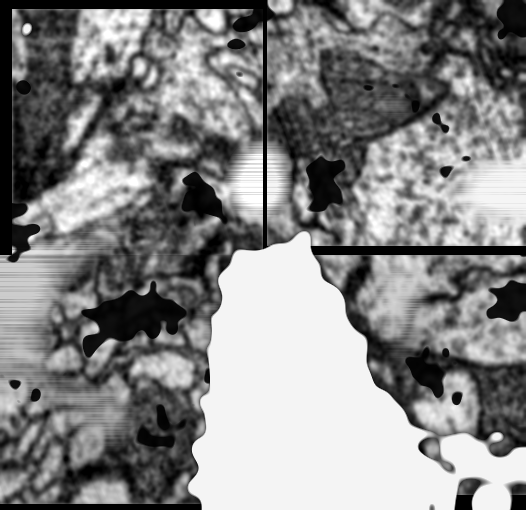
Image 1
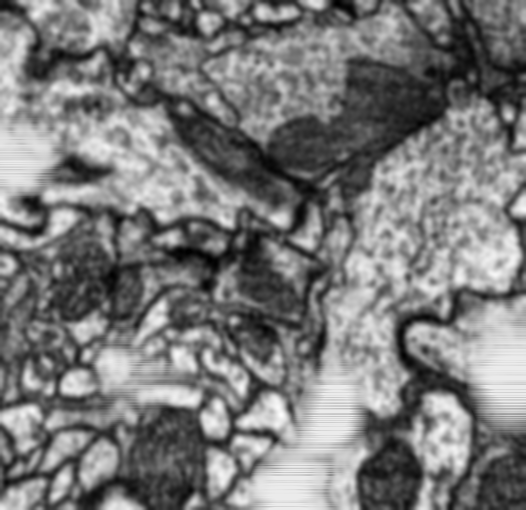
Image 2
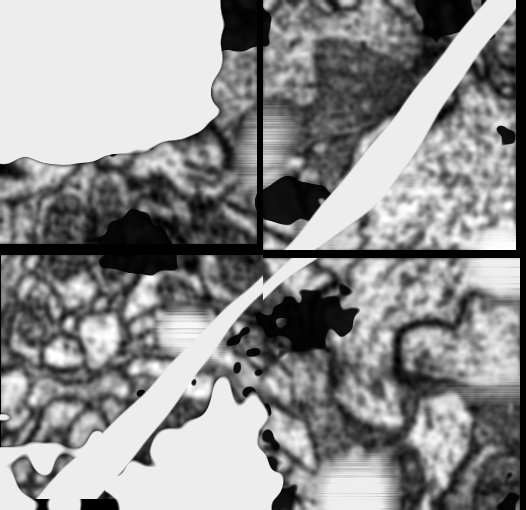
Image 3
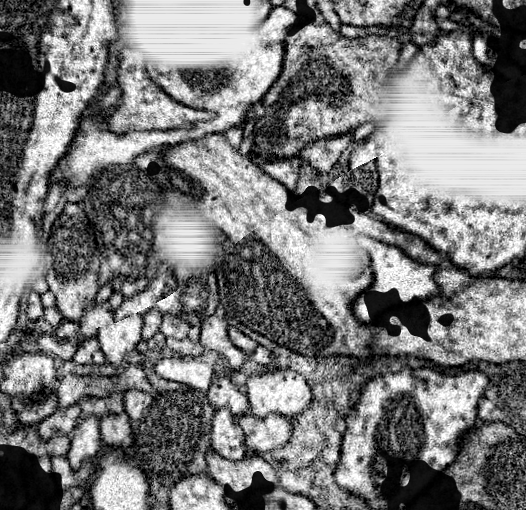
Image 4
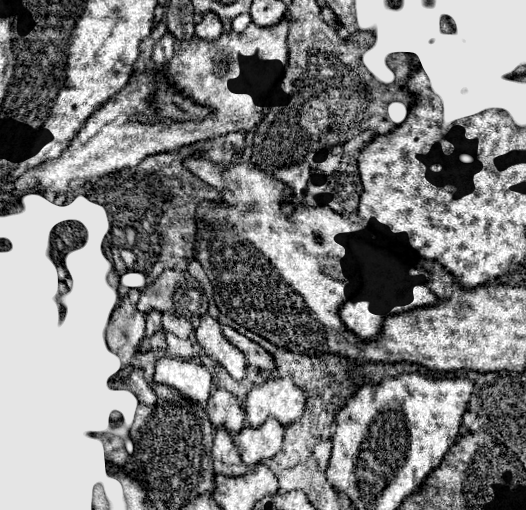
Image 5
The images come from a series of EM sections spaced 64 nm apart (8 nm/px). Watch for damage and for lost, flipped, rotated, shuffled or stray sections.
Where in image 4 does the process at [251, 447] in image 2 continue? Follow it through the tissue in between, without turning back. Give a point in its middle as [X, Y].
[261, 435]

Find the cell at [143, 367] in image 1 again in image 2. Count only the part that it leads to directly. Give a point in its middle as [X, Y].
[176, 397]

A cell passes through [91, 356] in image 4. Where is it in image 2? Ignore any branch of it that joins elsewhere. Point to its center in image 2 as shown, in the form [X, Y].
[76, 383]

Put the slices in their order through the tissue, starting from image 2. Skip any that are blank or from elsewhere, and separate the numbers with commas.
2, 3, 1, 5, 4

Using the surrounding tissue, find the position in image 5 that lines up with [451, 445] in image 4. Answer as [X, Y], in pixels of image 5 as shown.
[432, 449]

